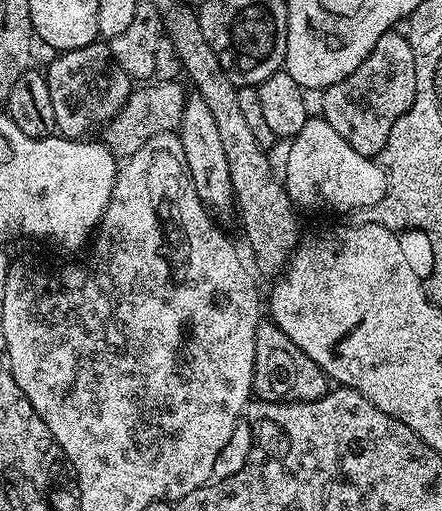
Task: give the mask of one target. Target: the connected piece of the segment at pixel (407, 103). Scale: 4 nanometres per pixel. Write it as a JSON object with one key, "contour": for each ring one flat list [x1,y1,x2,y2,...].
{"contour":[[398,29,385,31,376,41,372,53,368,53,366,60,351,75,323,90,324,105,321,118,326,119,328,125,332,125,332,129,336,129,336,133,340,133,340,137,344,137,344,141,348,141,348,145,352,145,352,149,356,149,356,153,361,155,381,156,384,145,392,133,392,125,396,125,399,117,412,105,410,99,414,89,412,45,409,38,400,32]]}

